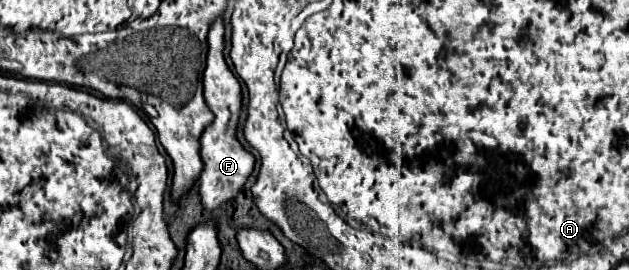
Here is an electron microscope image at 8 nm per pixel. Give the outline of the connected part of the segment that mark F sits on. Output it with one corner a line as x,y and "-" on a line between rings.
219,17
207,35
209,53
207,53
207,69
203,77
205,101
215,113
215,121
201,135
201,157
205,163
205,169
199,179
199,197
201,197
201,205
207,211
215,211
223,203
235,199
255,167
255,157
247,149
243,149
243,145
237,139
237,123
241,117
243,97
241,97
241,85
237,77
229,71
223,57
223,35
225,35
225,27
223,27
223,19

